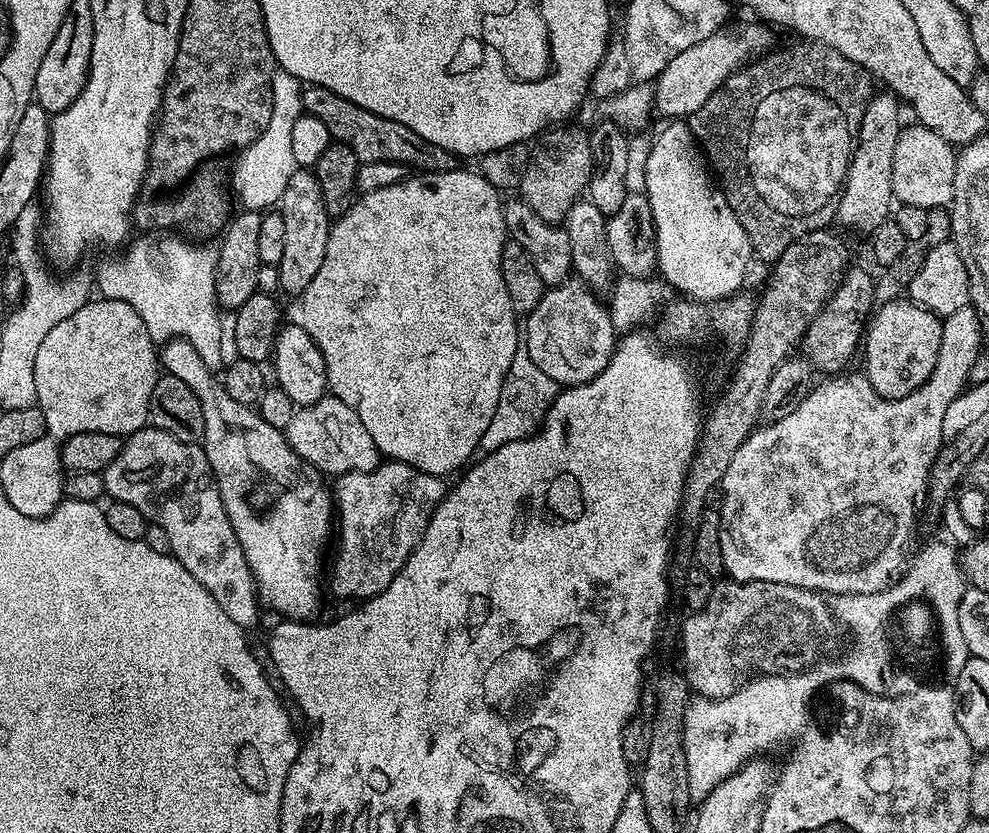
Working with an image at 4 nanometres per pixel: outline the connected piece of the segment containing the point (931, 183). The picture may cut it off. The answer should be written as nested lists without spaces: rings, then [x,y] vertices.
[[[912,122],[912,125],[901,127],[898,146],[894,146],[892,163],[892,194],[900,204],[909,204],[919,208],[945,208],[952,203],[954,194],[954,170],[956,169],[957,149],[943,140],[934,130],[925,124]]]

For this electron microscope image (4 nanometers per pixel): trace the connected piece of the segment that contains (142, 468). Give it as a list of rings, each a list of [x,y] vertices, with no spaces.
[[[151,426],[139,428],[137,432],[133,432],[121,443],[118,458],[114,458],[114,462],[110,462],[110,466],[104,469],[104,491],[112,500],[118,502],[130,502],[130,506],[138,506],[138,510],[142,510],[142,514],[148,520],[149,524],[157,524],[162,526],[162,530],[166,530],[166,538],[170,538],[170,553],[175,556],[178,562],[182,562],[182,566],[186,566],[186,570],[190,570],[190,574],[194,574],[194,578],[198,578],[198,582],[202,582],[202,586],[206,586],[206,590],[210,590],[214,602],[218,602],[218,606],[226,614],[229,625],[235,626],[240,630],[249,630],[256,624],[256,619],[260,616],[261,601],[258,599],[256,591],[256,581],[252,578],[252,571],[246,562],[246,554],[242,554],[242,546],[238,542],[238,534],[234,534],[234,526],[230,526],[230,518],[226,514],[226,506],[222,506],[222,498],[218,494],[218,486],[214,474],[210,470],[210,462],[206,458],[203,447],[200,444],[187,444],[178,438],[174,438],[174,434],[166,434],[166,430],[158,430]]]

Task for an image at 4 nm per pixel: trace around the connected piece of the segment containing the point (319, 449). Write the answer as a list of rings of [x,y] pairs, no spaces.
[[[325,394],[312,405],[297,407],[286,435],[289,446],[309,466],[321,474],[329,472],[332,478],[344,476],[348,472],[369,472],[382,463],[374,438],[370,438],[370,430],[362,426],[358,414],[354,414],[346,402],[331,394]]]

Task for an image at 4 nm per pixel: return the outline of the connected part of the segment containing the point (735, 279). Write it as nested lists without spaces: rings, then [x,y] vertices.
[[[671,121],[659,135],[656,134],[646,162],[644,193],[650,202],[652,221],[655,224],[656,261],[661,279],[673,290],[689,299],[711,303],[735,295],[748,272],[754,253],[749,235],[743,229],[723,190],[713,187],[707,159],[703,149],[685,121]]]

